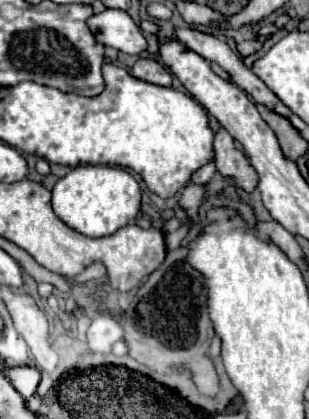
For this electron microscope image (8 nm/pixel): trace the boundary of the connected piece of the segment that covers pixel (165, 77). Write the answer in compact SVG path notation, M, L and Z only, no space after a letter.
M139 58L135 66L131 68L131 74L135 78L141 78L145 82L157 84L157 86L171 86L171 74L153 58Z

